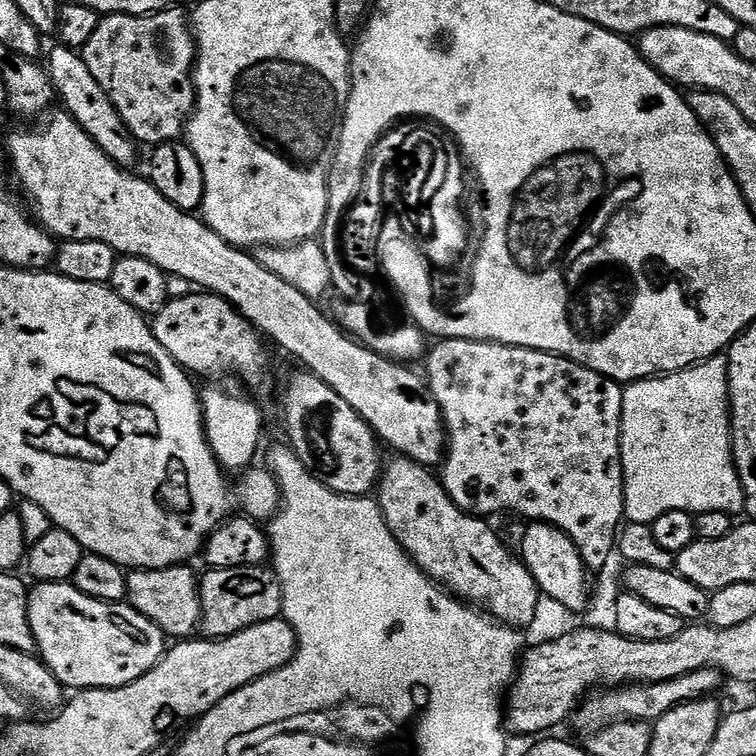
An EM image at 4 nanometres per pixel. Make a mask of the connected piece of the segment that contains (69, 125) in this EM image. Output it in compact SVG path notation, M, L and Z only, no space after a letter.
M53 111L53 116L45 124L37 128L24 128L6 141L11 175L18 188L20 183L19 191L30 201L31 211L40 227L60 240L106 242L106 246L110 246L120 256L146 258L146 262L154 262L154 266L158 266L169 277L189 280L196 284L192 286L197 289L230 301L233 308L242 313L257 332L269 341L272 339L282 351L289 352L300 363L297 365L326 382L326 386L330 386L338 398L343 398L385 445L388 443L396 451L393 453L425 466L439 465L443 461L446 451L444 419L421 373L419 376L408 369L411 367L379 356L349 336L331 315L324 316L317 301L302 294L302 290L290 286L290 282L278 278L278 274L270 274L270 270L260 265L251 251L225 242L199 215L183 212L178 210L178 206L166 202L166 198L162 198L162 194L158 194L152 185L151 179L131 176L133 173L112 161L67 111L59 111Z

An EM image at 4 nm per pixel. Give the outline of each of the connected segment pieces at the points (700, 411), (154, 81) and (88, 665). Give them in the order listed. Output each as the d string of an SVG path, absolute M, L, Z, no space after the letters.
M723 355L711 356L701 364L694 364L690 368L684 368L681 372L670 372L654 376L646 380L631 381L624 388L622 398L622 426L620 427L620 457L624 467L624 514L629 524L652 525L662 514L670 510L682 510L683 512L709 512L718 510L726 515L735 517L736 512L743 513L744 491L740 476L736 473L736 464L732 461L732 422L728 411L728 362Z
M179 6L151 12L149 16L128 16L125 12L113 12L98 22L98 30L82 49L82 55L90 74L102 90L114 102L116 113L126 122L130 134L141 145L155 146L179 141L185 135L189 119L196 107L196 82L193 72L196 66L196 38L190 27L190 16Z
M71 582L63 584L42 584L37 583L28 593L28 621L30 622L30 630L36 639L36 652L41 660L52 673L54 678L58 678L58 682L63 684L68 690L87 690L90 688L121 688L130 682L134 682L138 678L142 678L142 674L149 672L164 657L166 651L166 637L164 631L158 626L154 626L154 622L150 622L142 614L138 614L138 610L134 610L131 604L121 602L119 604L107 604L101 600L90 598L86 594L82 594L82 590L78 590L76 585Z

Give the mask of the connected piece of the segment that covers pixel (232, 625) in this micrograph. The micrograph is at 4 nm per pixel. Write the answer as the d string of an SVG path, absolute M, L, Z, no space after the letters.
M264 566L247 568L214 568L205 571L200 581L200 627L205 637L221 640L223 636L246 630L251 624L277 619L284 599L275 571Z

